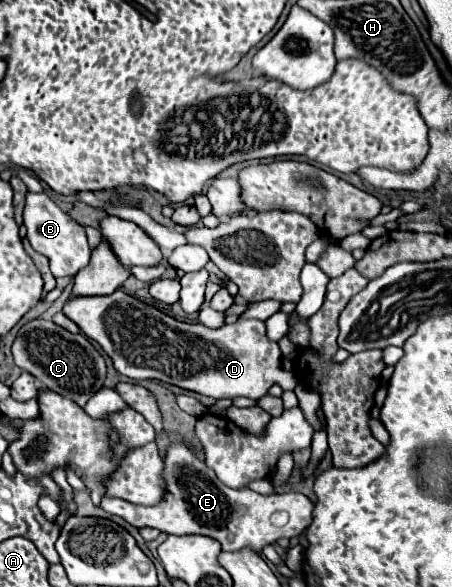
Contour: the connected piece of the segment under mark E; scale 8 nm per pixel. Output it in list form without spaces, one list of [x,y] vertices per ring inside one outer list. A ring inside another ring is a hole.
[[[184,441],[170,443],[162,461],[164,461],[162,477],[164,477],[166,493],[164,493],[160,503],[142,507],[142,505],[132,505],[132,503],[124,501],[124,499],[102,497],[102,509],[112,513],[112,515],[122,517],[124,521],[128,521],[130,525],[134,525],[138,529],[140,527],[154,527],[154,529],[158,529],[162,533],[178,535],[178,537],[180,535],[206,535],[206,537],[212,537],[212,539],[216,539],[222,545],[222,551],[238,551],[242,547],[252,547],[252,549],[256,549],[256,553],[260,553],[268,543],[276,543],[280,537],[300,535],[300,533],[306,531],[306,525],[312,523],[310,519],[312,519],[314,503],[306,495],[294,493],[294,491],[280,493],[280,495],[260,495],[260,493],[250,491],[250,489],[230,489],[216,477],[216,473],[204,461],[200,461],[194,455],[194,451]],[[278,513],[286,515],[284,521],[278,521]]]

